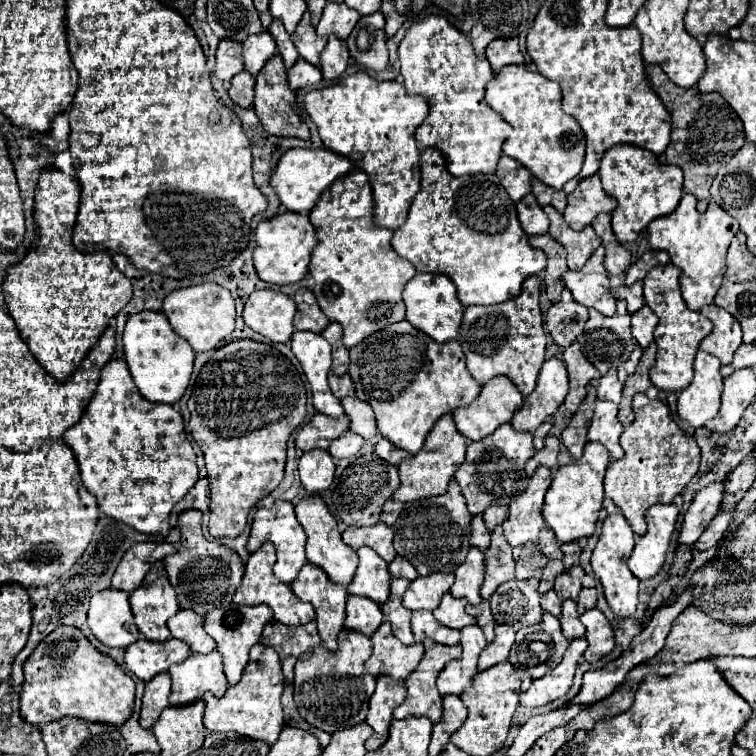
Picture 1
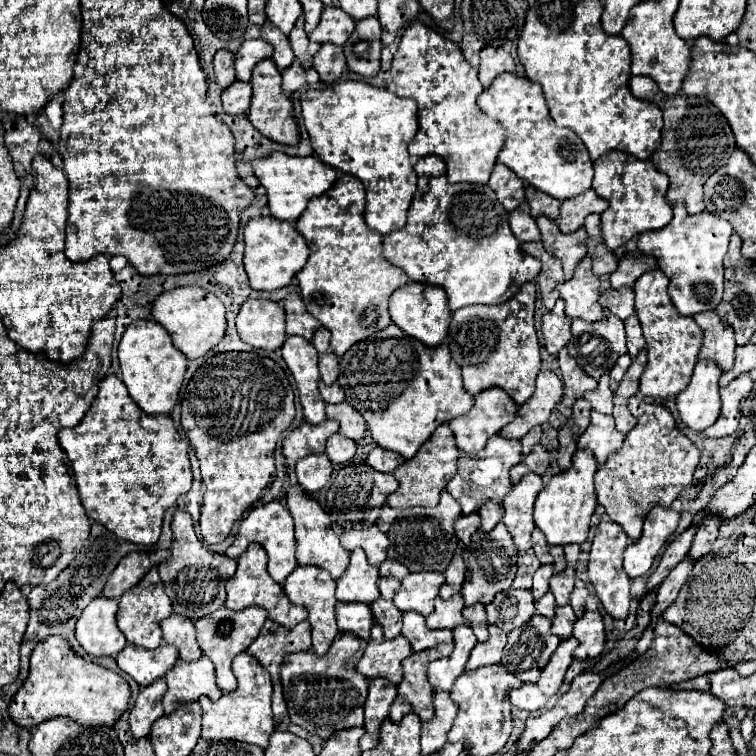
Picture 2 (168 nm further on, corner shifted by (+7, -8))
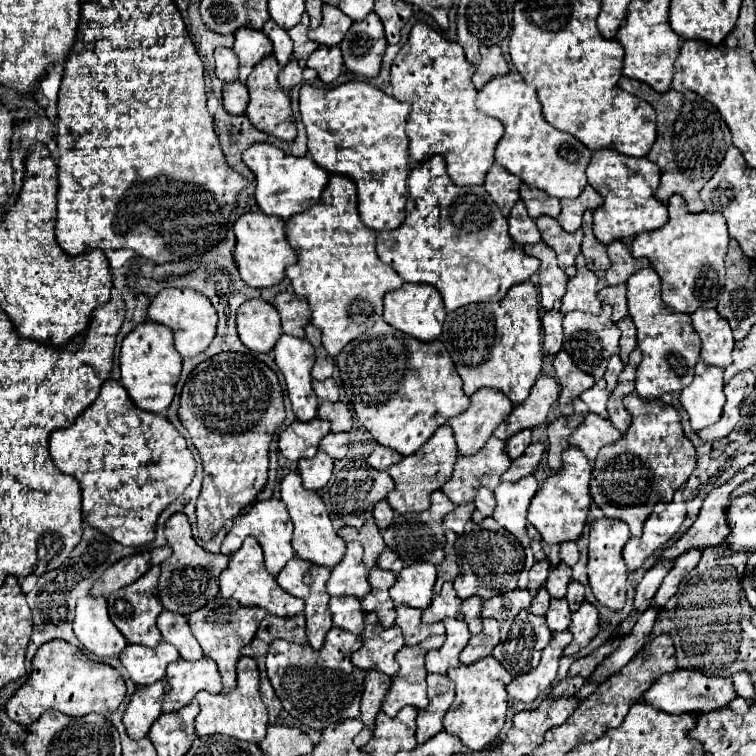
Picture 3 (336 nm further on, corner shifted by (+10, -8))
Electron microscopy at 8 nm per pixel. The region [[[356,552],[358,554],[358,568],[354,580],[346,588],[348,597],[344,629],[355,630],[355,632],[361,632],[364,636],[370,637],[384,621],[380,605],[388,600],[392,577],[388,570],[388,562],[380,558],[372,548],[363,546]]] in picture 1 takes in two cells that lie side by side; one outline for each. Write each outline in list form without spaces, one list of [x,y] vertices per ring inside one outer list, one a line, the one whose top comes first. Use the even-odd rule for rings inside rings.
[[[363,546],[356,550],[358,568],[354,580],[346,588],[348,595],[361,596],[383,605],[390,595],[392,580],[388,562],[377,555],[372,548]]]
[[[348,595],[344,629],[370,637],[384,621],[380,604],[361,596]]]

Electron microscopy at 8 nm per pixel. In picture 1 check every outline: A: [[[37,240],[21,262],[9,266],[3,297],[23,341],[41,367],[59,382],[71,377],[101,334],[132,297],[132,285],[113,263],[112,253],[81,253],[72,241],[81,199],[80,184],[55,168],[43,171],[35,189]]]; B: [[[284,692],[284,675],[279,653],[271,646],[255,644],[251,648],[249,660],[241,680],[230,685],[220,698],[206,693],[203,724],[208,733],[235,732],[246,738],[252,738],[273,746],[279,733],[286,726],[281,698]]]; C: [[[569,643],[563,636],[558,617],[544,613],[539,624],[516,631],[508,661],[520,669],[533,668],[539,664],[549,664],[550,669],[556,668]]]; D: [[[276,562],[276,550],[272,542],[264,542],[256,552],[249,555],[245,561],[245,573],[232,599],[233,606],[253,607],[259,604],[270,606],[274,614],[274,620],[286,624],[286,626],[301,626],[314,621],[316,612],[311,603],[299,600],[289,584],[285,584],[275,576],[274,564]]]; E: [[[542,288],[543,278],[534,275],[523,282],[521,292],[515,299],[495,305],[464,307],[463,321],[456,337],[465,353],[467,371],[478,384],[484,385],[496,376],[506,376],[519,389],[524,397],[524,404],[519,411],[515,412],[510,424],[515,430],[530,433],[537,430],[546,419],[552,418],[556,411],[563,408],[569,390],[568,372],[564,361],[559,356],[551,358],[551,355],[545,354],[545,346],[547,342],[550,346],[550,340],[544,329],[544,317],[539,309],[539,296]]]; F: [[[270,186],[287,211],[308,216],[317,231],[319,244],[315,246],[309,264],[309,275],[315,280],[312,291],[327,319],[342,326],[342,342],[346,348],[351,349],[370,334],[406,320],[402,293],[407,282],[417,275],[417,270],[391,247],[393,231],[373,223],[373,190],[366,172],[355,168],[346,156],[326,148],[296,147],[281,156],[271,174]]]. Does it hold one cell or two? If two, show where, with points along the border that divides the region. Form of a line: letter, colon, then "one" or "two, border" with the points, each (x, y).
A: one
B: one
C: one
D: one
E: two, border (547, 355), (538, 372), (535, 387), (524, 397)
F: two, border (355, 169), (330, 185), (318, 198), (308, 215)

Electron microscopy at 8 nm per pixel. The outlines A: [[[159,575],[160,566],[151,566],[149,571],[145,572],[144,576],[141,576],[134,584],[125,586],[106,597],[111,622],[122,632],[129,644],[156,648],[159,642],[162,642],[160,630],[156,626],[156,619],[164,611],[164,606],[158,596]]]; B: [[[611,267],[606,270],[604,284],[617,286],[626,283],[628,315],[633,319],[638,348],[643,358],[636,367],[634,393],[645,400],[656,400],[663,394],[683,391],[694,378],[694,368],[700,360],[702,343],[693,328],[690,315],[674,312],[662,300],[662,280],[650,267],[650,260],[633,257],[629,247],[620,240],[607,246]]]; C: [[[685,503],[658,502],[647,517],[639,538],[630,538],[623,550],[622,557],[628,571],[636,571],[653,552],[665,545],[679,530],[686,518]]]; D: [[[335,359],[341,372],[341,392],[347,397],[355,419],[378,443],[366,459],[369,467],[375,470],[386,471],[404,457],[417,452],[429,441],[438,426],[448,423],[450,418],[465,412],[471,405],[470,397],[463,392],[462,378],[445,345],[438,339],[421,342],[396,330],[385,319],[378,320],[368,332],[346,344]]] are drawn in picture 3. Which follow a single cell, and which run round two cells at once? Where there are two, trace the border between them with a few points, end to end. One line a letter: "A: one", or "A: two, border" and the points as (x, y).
A: one
B: two, border (649, 267), (638, 269), (626, 282)
C: one
D: two, border (378, 445), (395, 449), (403, 457)

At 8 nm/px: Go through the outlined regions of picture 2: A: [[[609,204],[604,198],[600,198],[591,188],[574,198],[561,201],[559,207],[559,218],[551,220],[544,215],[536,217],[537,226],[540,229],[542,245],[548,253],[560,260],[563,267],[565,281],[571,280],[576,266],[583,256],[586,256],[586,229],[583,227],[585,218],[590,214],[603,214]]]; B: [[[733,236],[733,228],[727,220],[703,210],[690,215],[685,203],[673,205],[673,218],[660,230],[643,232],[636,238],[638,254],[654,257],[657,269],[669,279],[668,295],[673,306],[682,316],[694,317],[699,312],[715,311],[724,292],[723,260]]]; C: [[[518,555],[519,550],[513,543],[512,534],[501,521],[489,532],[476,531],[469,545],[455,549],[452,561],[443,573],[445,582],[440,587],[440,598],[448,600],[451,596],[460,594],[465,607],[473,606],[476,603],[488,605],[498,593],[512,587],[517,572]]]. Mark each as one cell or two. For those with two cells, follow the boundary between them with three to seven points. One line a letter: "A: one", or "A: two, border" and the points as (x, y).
A: two, border (556, 221), (558, 228), (563, 233), (573, 232), (582, 227)
B: one
C: two, border (462, 548), (460, 555), (466, 570), (460, 593)

